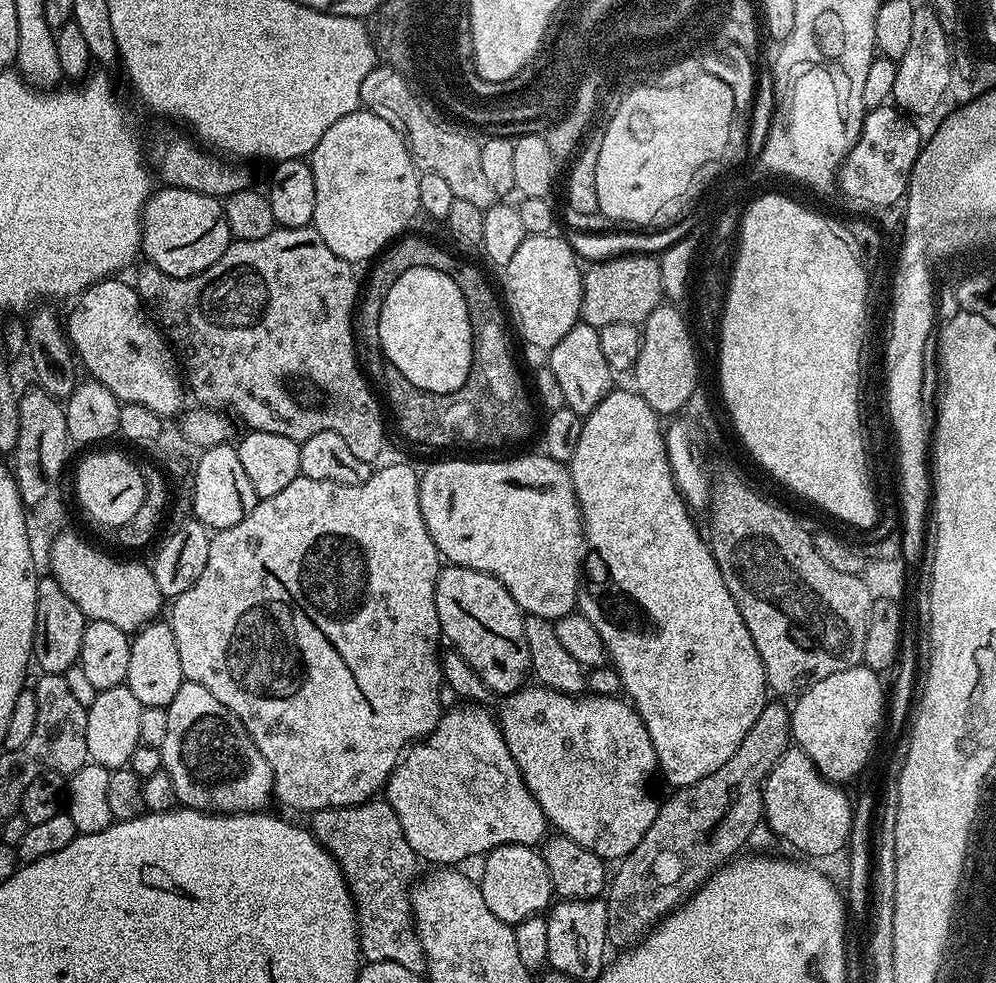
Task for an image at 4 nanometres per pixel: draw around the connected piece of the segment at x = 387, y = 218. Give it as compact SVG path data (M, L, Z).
M357 110L346 114L346 118L338 118L338 122L334 122L334 126L330 126L326 134L322 134L322 142L318 142L318 146L310 153L310 163L314 174L312 224L318 230L318 234L322 234L326 246L330 246L330 250L334 250L334 254L338 254L344 260L371 261L379 257L420 212L420 172L408 152L408 144L399 128L390 126L386 118L378 118L378 114L371 110Z

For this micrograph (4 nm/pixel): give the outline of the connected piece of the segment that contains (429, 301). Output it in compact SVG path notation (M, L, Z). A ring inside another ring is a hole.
M434 269L404 274L404 280L398 277L395 286L380 305L384 312L384 324L380 324L384 348L416 380L416 385L446 394L468 372L468 320L464 320L464 300L460 300L456 284L444 280L444 274Z

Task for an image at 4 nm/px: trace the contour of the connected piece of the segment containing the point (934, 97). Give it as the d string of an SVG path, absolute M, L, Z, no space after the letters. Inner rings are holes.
M917 7L910 26L910 47L907 48L906 54L902 54L896 66L898 78L894 78L892 100L895 107L916 118L933 110L941 101L942 94L954 75L949 44L950 32L944 27L945 21L936 17L931 7Z

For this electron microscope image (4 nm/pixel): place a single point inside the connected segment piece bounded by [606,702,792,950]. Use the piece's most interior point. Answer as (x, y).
(696, 832)

